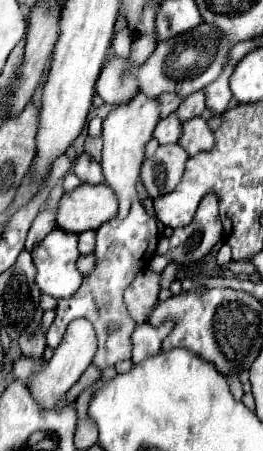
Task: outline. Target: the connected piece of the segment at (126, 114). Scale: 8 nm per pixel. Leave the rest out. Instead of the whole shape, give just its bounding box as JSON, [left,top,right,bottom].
[47,94,159,368]

